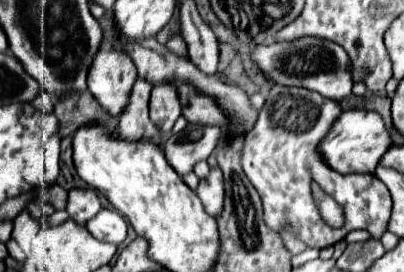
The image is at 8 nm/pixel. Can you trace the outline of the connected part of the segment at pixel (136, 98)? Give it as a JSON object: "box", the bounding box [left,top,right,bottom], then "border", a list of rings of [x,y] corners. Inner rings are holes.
{"box":[119,76,161,144],"border":[[[137,76],[129,92],[129,102],[119,114],[119,132],[125,134],[125,138],[129,140],[151,136],[151,140],[159,144],[161,132],[157,132],[157,128],[153,128],[153,122],[149,120],[149,92],[151,84],[145,78]]]}

